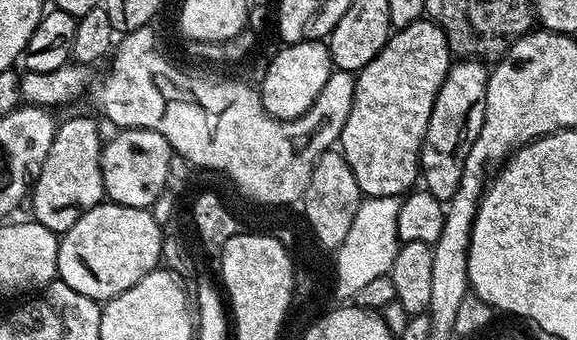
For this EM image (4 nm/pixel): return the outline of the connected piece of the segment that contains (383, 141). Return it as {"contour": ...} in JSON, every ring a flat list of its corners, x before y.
{"contour":[[424,17,416,23,410,23,408,27,398,28,377,53,377,57,373,57,373,61,369,61,369,65,365,65,355,75,353,105,349,109,349,117,345,117,345,129,341,129,338,146,345,161,349,161,349,169,353,169,353,177,357,177,357,185,364,196,372,199,390,195,399,197,416,186,421,175,419,150,425,129,429,125,437,93,452,62,453,56,445,33,436,23]]}

